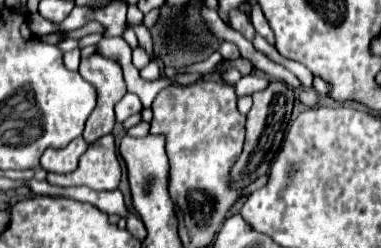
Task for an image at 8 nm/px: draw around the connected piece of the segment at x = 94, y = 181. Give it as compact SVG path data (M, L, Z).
M111 134L93 142L81 156L77 170L69 174L47 174L53 186L87 186L91 190L115 190L121 180L121 164L115 154L115 140Z

